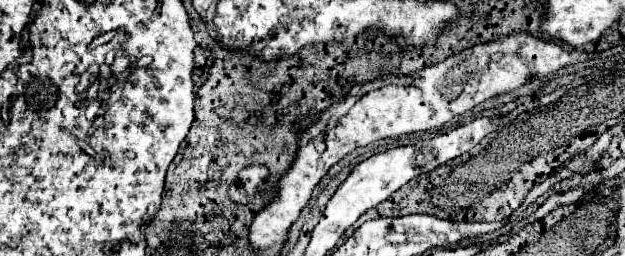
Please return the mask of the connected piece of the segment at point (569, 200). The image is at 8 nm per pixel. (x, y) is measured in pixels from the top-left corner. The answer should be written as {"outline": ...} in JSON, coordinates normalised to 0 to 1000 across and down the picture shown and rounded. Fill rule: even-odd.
{"outline":[[[933,730],[915,738],[906,750],[888,750],[856,824],[859,855],[872,848],[878,828],[888,820],[896,801],[920,797],[928,785],[936,746]]]}

